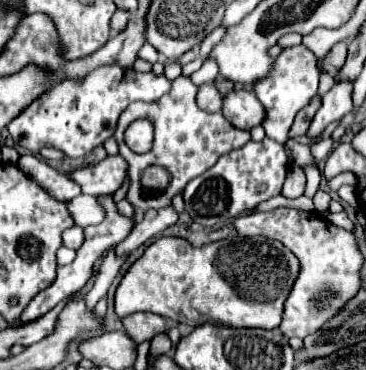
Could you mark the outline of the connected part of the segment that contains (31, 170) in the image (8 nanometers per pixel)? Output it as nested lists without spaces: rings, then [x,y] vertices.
[[[23,155],[17,165],[33,181],[37,181],[47,193],[51,193],[51,197],[55,197],[63,203],[67,203],[67,201],[75,199],[77,195],[81,195],[81,189],[79,189],[77,183],[73,183],[65,173],[49,167],[45,161],[37,159],[35,155]]]

